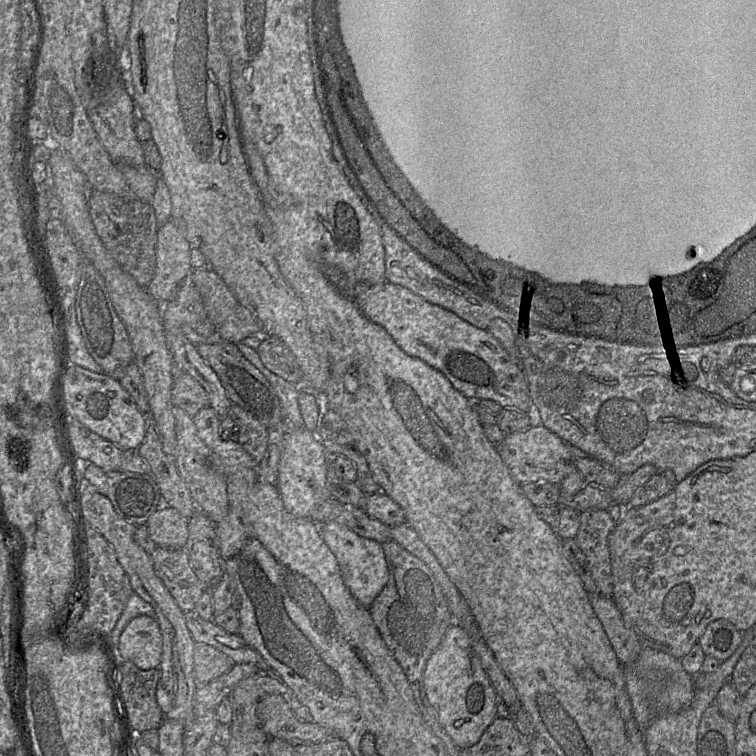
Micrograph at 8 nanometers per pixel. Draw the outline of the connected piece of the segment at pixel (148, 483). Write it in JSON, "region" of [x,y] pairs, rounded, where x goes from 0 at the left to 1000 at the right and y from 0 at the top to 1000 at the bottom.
{"region":[[[120,614],[112,620],[110,631],[131,652],[143,657],[152,676],[172,693],[180,696],[193,694],[198,683],[210,676],[210,663],[216,657],[201,627],[183,627],[161,620],[138,623]]]}

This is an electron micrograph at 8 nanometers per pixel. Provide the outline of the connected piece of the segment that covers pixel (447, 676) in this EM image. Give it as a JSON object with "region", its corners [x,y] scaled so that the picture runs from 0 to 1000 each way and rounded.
{"region":[[[606,825],[591,832],[582,853],[567,869],[560,905],[582,959],[608,991],[630,984],[657,948],[659,919],[638,882],[626,847]]]}

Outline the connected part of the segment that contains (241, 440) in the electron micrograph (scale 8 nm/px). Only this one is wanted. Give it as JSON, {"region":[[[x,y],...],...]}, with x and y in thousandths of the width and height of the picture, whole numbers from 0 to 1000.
{"region":[[[308,534],[303,550],[316,565],[315,586],[344,612],[354,593],[354,566],[313,534]]]}

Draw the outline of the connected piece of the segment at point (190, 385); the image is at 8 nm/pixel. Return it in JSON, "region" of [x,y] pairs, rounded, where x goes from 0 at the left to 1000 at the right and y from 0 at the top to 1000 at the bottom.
{"region":[[[242,493],[230,504],[228,532],[255,554],[266,541],[278,536],[278,526],[270,512],[254,497]]]}

